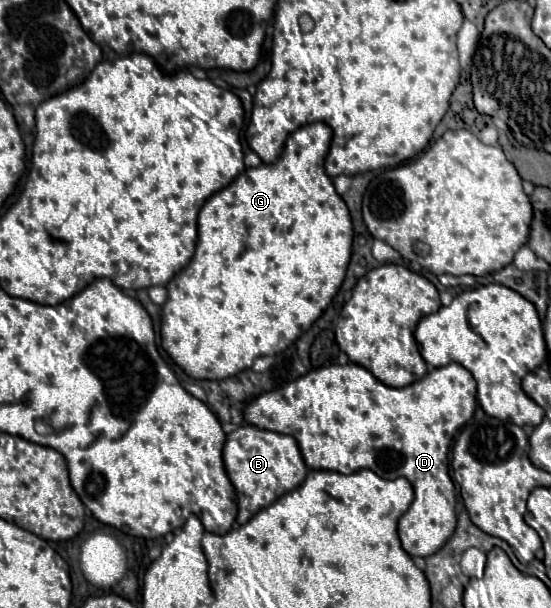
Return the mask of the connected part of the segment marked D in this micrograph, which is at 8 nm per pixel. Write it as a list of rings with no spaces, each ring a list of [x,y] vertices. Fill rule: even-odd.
[[[348,363],[320,367],[298,381],[256,397],[244,411],[248,423],[292,435],[310,469],[330,469],[338,473],[354,473],[358,469],[372,469],[384,479],[406,477],[416,493],[408,511],[398,521],[398,535],[402,547],[412,557],[428,557],[436,553],[454,533],[457,525],[456,492],[449,473],[450,445],[458,429],[474,415],[476,409],[476,381],[458,363],[432,369],[420,381],[408,387],[388,387],[378,381],[368,369]]]

